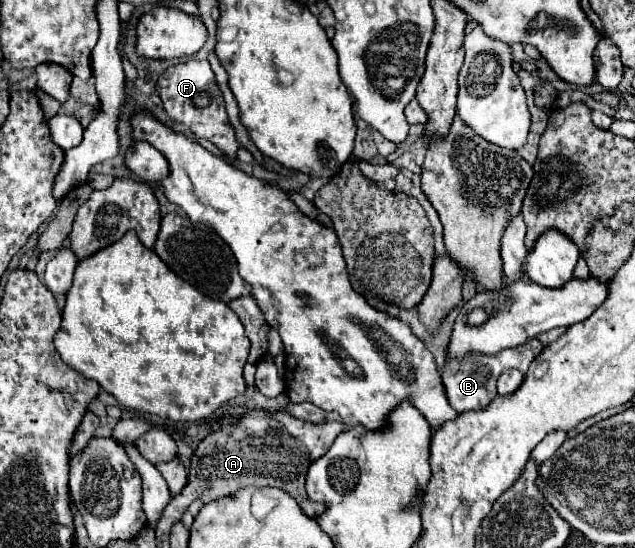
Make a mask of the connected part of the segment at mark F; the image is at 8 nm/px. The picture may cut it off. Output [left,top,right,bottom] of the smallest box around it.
[157,60,241,160]

